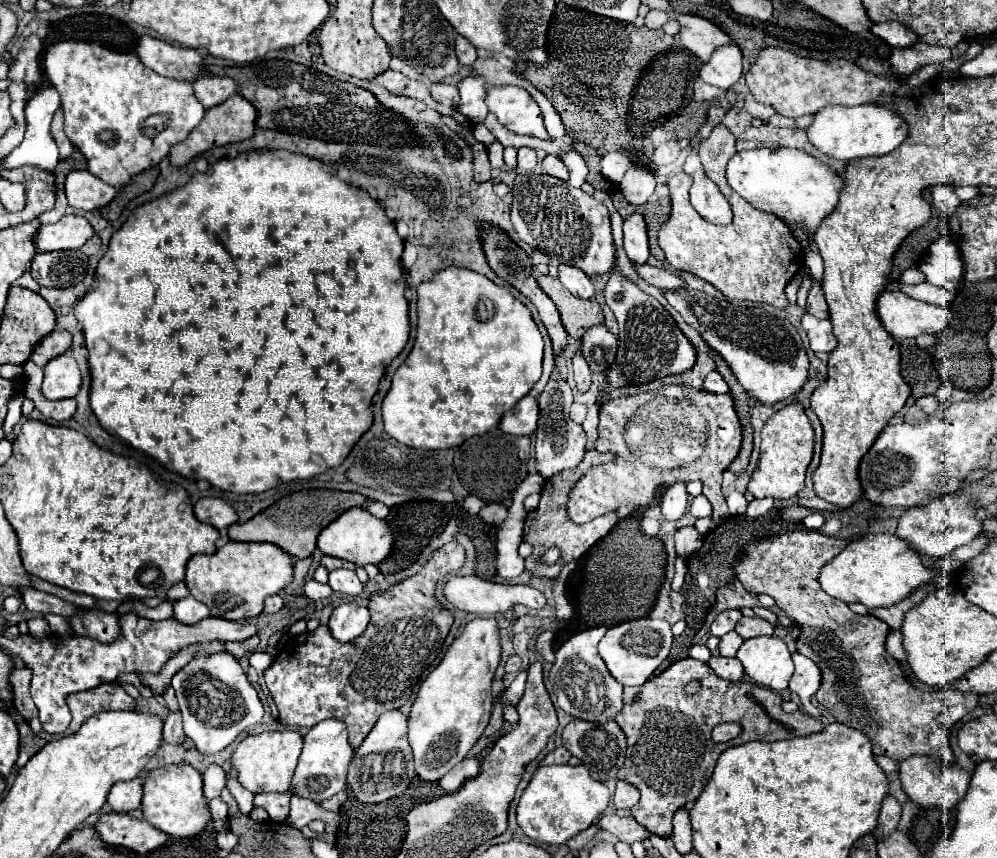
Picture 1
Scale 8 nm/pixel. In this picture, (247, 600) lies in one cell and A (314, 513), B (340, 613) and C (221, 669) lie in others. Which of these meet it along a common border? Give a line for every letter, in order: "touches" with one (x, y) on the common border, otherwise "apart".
A: touches (268, 542)
B: apart
C: apart

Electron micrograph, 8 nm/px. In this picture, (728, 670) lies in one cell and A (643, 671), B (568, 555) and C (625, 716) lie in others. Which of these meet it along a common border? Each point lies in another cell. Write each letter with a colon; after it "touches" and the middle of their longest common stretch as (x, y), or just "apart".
A: apart
B: apart
C: touches (722, 677)

